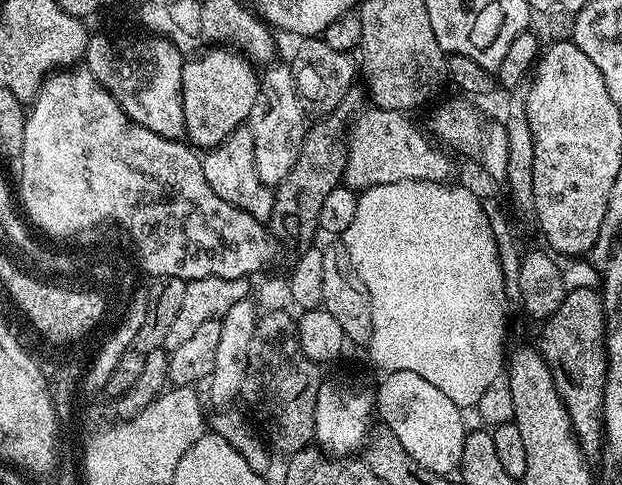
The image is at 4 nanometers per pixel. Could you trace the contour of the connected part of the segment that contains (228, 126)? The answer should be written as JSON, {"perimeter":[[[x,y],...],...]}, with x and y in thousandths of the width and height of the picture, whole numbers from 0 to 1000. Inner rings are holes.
{"perimeter":[[[342,93],[304,120],[293,142],[293,241],[301,293],[310,305],[333,307],[363,291],[376,266],[397,256],[416,190],[413,140],[399,115],[371,95]]]}

